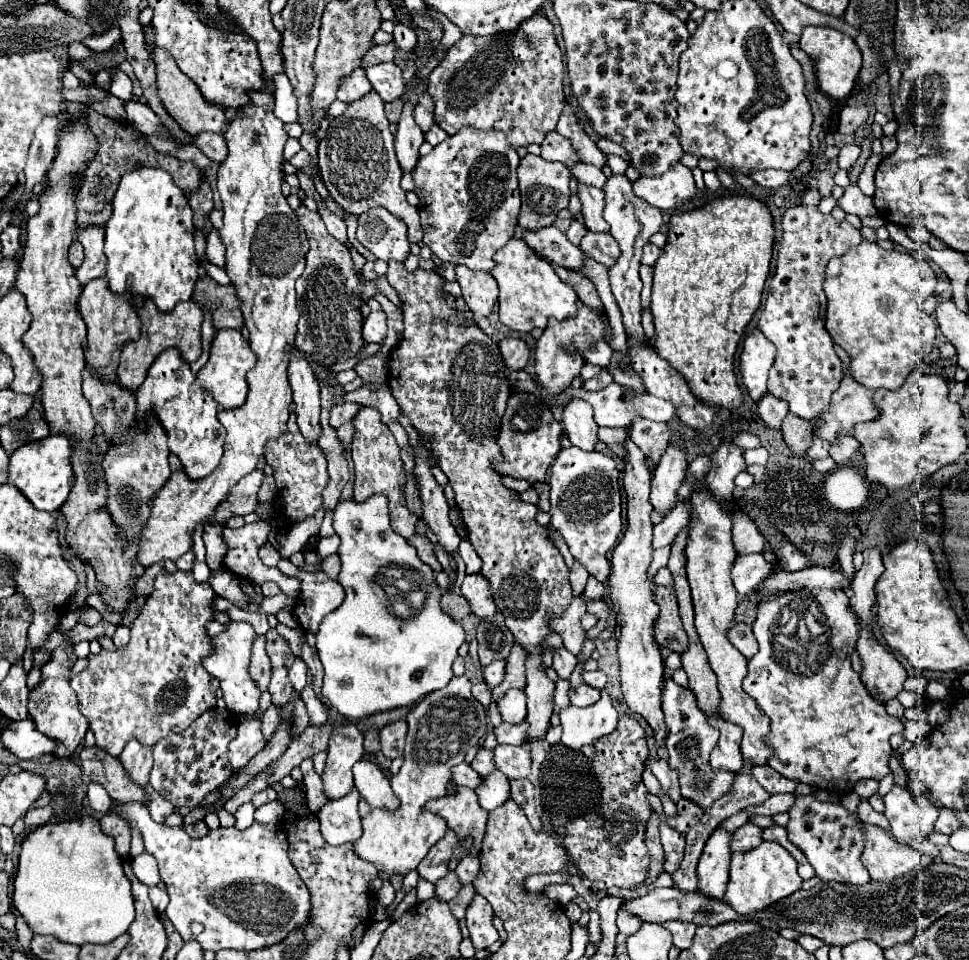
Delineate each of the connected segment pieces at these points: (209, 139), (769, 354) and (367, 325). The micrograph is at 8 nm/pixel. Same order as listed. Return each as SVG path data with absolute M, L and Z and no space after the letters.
M200 132L200 134L194 136L192 144L198 146L214 162L222 162L228 156L228 148L226 148L226 142L224 142L222 134L216 134L216 132Z
M758 328L746 336L740 354L740 374L754 404L758 404L766 394L768 370L772 368L774 356L774 346L764 338L764 334L760 334Z
M370 312L370 316L362 324L364 342L382 342L386 338L386 314Z

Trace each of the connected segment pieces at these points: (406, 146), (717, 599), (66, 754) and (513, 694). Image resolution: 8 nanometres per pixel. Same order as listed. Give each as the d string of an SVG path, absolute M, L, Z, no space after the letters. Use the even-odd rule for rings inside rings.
M420 80L410 94L410 100L404 104L402 118L398 120L398 130L394 136L394 148L396 148L396 158L404 174L410 174L418 162L418 148L424 142L422 130L416 126L412 118L412 106L416 104L416 98L428 88L428 80Z
M726 436L722 444L710 454L712 468L706 476L708 490L696 492L690 496L694 506L692 522L690 522L690 538L686 546L686 570L688 582L692 588L692 604L694 604L694 626L698 630L700 642L708 654L710 668L718 678L720 690L720 706L718 712L726 722L738 724L744 730L742 736L742 756L752 764L768 764L768 746L764 746L764 734L768 734L768 718L756 710L756 702L742 690L742 680L746 678L746 658L728 642L728 630L734 626L734 610L738 606L738 594L730 580L730 570L736 560L736 550L732 542L732 518L730 518L730 502L734 490L734 478L746 470L744 448L734 444L734 436Z
M70 648L52 652L52 660L42 666L42 680L40 680L40 684L30 690L28 710L30 710L32 722L34 722L38 732L42 732L44 736L56 740L58 746L56 746L54 754L58 758L72 758L76 748L82 744L84 734L88 730L88 722L80 714L78 698L76 698L74 690L68 684L68 680L70 680L70 666L74 662L76 662L76 656L72 654Z
M508 690L502 698L496 700L498 712L504 722L520 724L526 720L526 706L524 706L524 692L522 690Z

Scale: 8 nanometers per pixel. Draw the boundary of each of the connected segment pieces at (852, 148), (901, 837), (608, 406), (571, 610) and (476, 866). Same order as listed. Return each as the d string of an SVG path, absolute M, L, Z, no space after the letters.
M846 144L846 146L842 146L842 148L840 148L840 156L838 156L838 166L840 166L842 170L850 170L852 164L856 162L858 154L860 154L860 146L856 146L856 144Z
M892 786L884 796L884 804L884 816L890 822L890 834L896 842L912 844L912 840L934 832L938 808L932 806L928 798L916 798L912 790Z
M610 384L604 390L598 392L588 392L584 388L570 390L574 398L586 400L594 408L594 422L598 426L630 426L632 418L642 416L650 418L656 422L670 422L672 416L676 414L676 406L670 400L656 398L652 394L642 394L642 396L628 396L624 398L624 388L618 384Z
M578 596L572 600L572 604L560 616L556 616L548 622L550 630L556 632L562 638L564 646L576 656L580 654L582 644L584 644L584 630L580 626L582 614L584 614L584 602L582 602L582 596Z
M476 856L476 858L462 858L454 872L458 874L460 884L470 884L476 878L478 870L480 870L480 856Z

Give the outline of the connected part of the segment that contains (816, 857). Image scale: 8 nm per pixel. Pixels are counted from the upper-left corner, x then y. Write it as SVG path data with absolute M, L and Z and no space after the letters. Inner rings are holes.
M794 794L794 798L794 806L790 806L788 810L788 840L804 852L806 860L816 870L818 878L850 882L856 886L870 882L868 870L860 862L860 854L864 850L864 832L856 814L850 814L840 802L820 802L814 794Z

